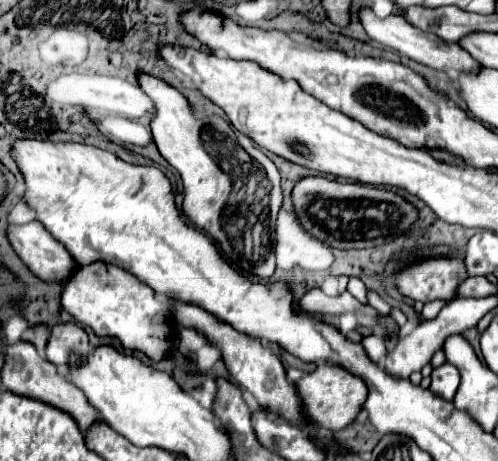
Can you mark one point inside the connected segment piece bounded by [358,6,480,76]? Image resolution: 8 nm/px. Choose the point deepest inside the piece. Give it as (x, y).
(394, 32)

